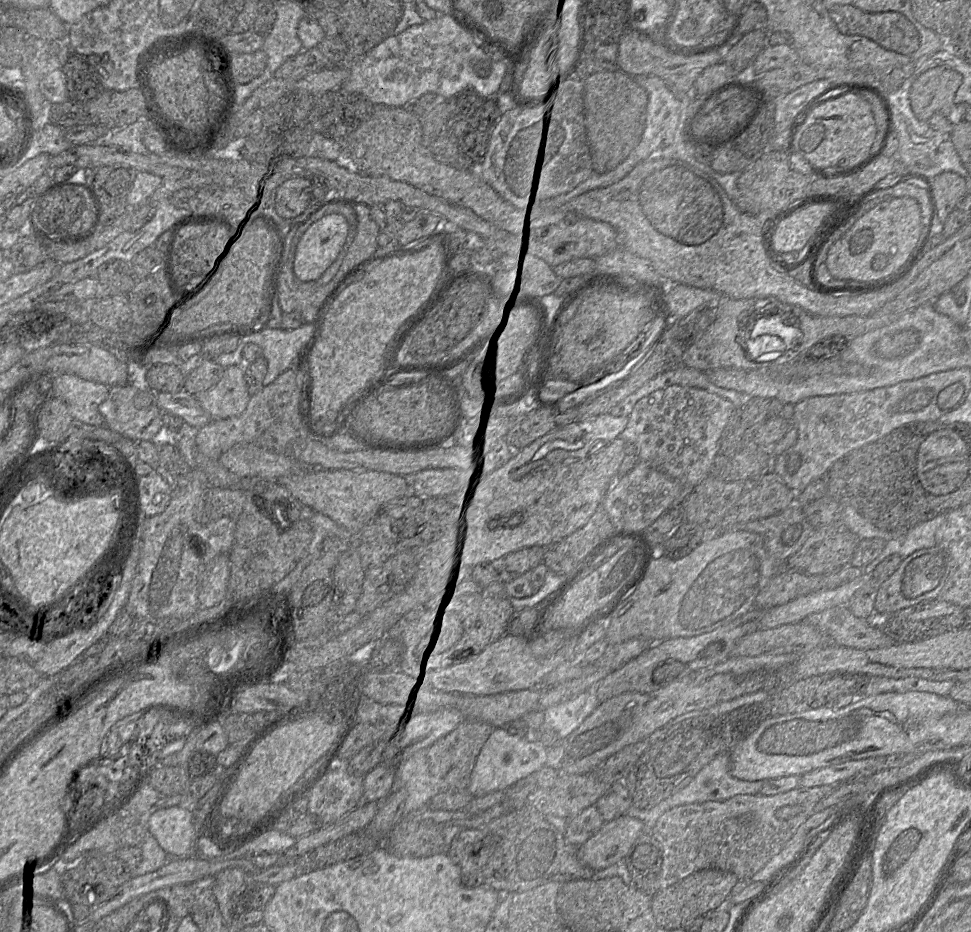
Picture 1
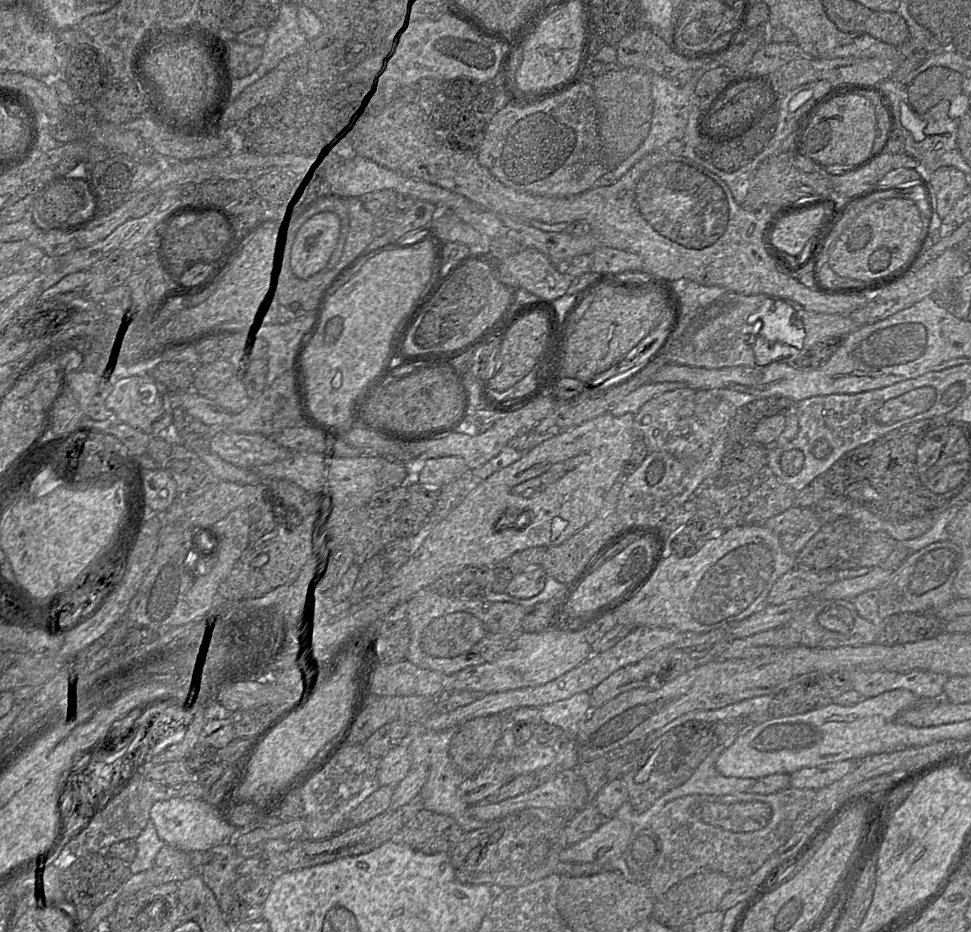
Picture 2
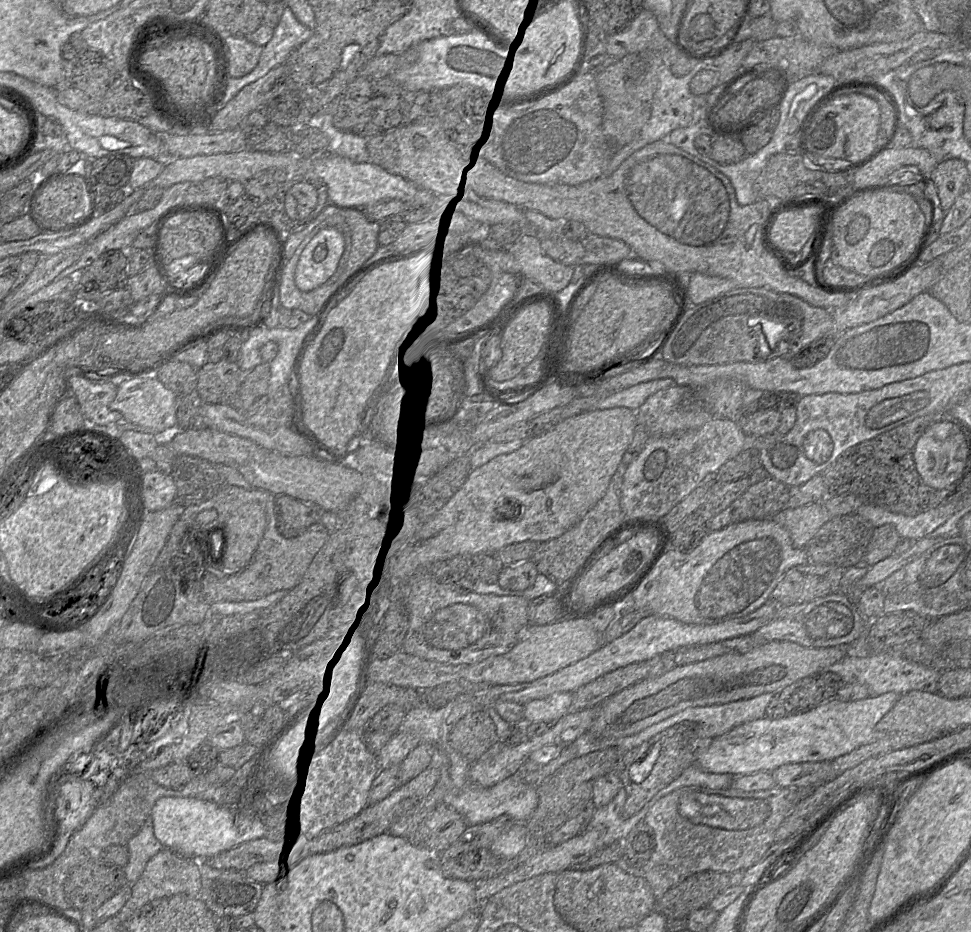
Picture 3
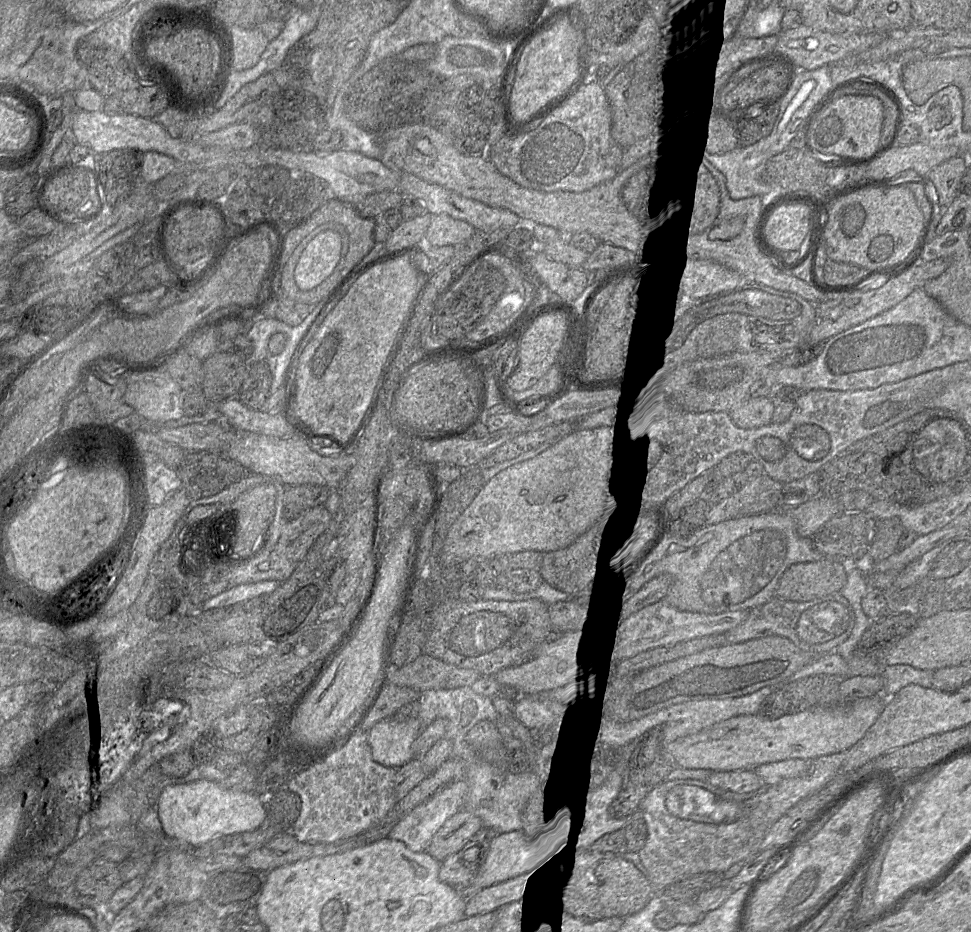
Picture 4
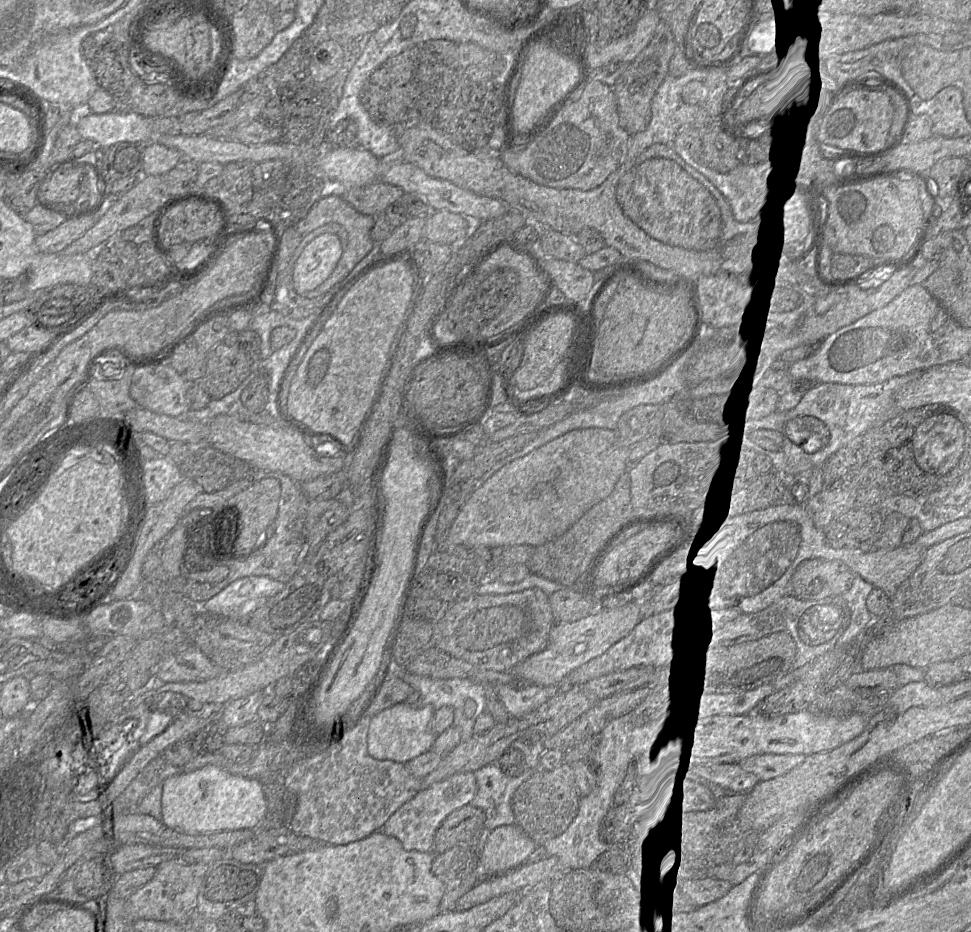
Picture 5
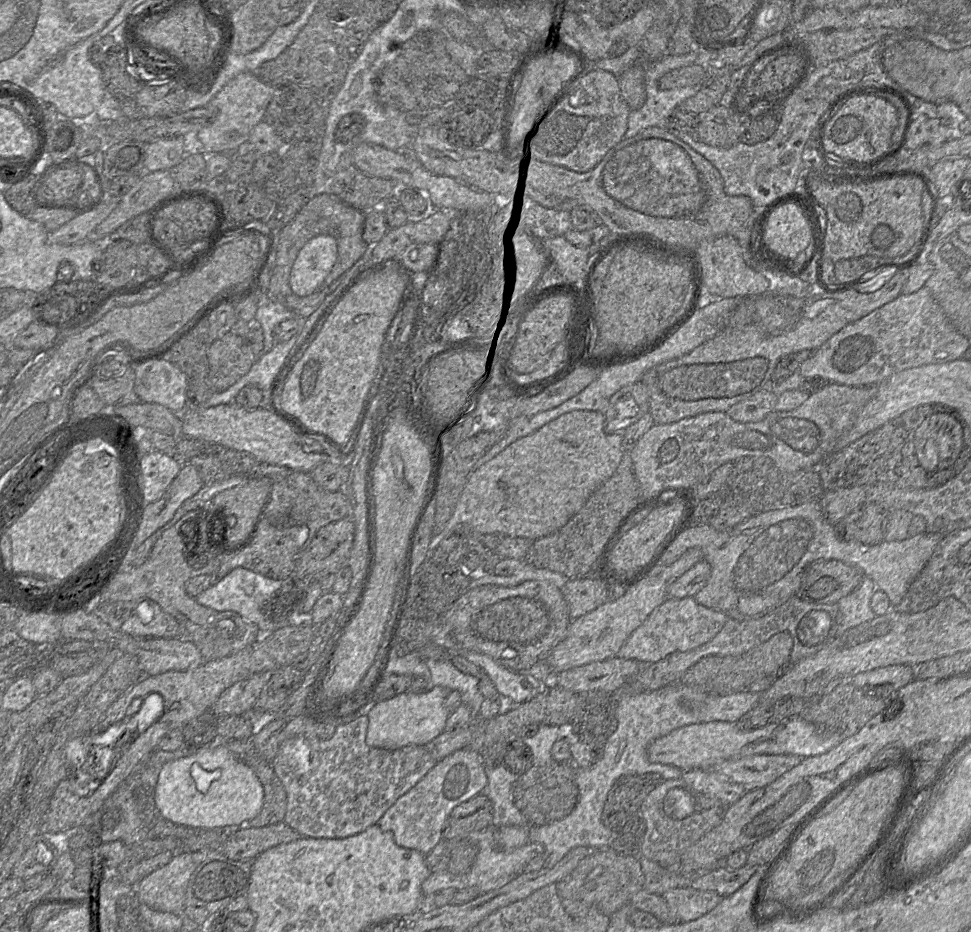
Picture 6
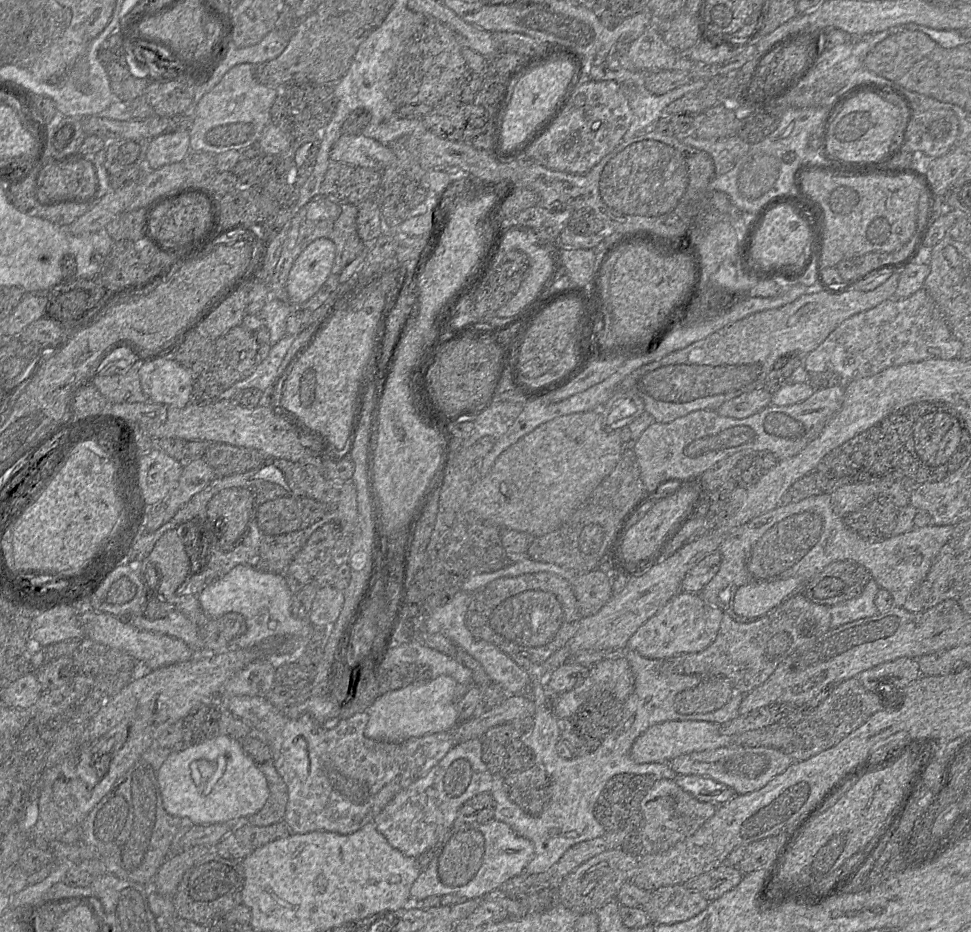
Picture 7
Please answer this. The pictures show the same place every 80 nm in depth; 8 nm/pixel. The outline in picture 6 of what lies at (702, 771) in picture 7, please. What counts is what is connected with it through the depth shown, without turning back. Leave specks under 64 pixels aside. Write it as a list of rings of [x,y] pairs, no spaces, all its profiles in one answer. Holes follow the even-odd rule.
[[[754,754],[725,760],[711,770],[751,791],[773,782],[801,760],[802,757],[793,754]]]

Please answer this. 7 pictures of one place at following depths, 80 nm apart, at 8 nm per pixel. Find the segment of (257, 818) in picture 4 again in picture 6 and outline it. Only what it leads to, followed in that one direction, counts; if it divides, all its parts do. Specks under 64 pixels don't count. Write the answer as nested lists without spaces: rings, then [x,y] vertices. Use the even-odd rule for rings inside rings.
[[[219,740],[193,754],[167,762],[155,787],[160,817],[181,826],[216,828],[255,818],[264,802],[264,788],[254,769],[237,759]]]

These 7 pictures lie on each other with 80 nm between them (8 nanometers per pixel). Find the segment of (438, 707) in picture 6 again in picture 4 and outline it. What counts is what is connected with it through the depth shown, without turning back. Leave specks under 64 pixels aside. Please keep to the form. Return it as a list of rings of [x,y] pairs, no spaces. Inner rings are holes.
[[[394,716],[377,722],[367,734],[373,759],[384,766],[400,768],[415,757],[412,744],[422,730],[418,717]]]

